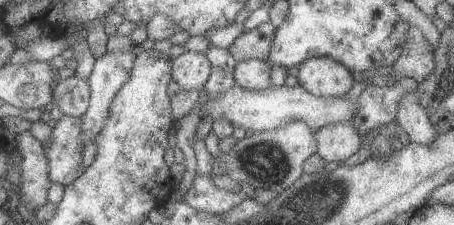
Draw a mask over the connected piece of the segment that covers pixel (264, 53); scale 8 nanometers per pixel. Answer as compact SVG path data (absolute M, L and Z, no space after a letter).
M270 21L258 24L256 28L240 33L228 47L235 62L250 59L267 60L275 28Z

